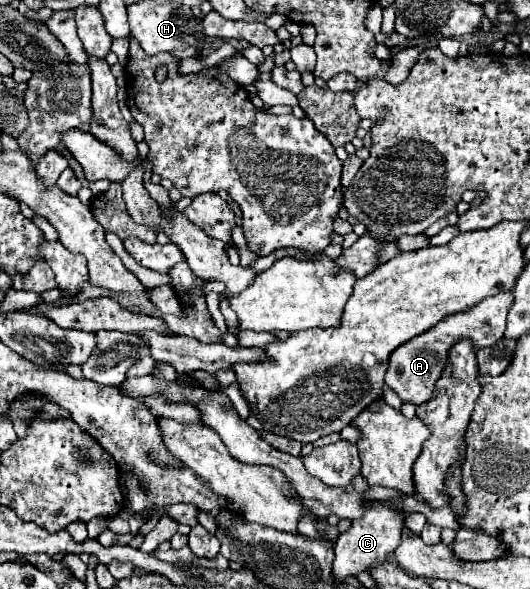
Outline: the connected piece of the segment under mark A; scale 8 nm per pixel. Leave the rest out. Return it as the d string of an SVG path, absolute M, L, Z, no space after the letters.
M504 291L498 295L492 295L488 299L482 299L468 311L460 311L454 315L448 315L422 335L416 335L408 343L402 343L402 347L396 347L390 355L388 371L386 371L386 383L398 393L398 397L404 403L426 403L432 399L432 393L436 389L436 381L440 379L444 367L448 365L448 353L452 345L456 345L460 339L472 339L472 345L478 349L494 345L502 335L506 327L506 315L512 307L514 295L512 291Z

